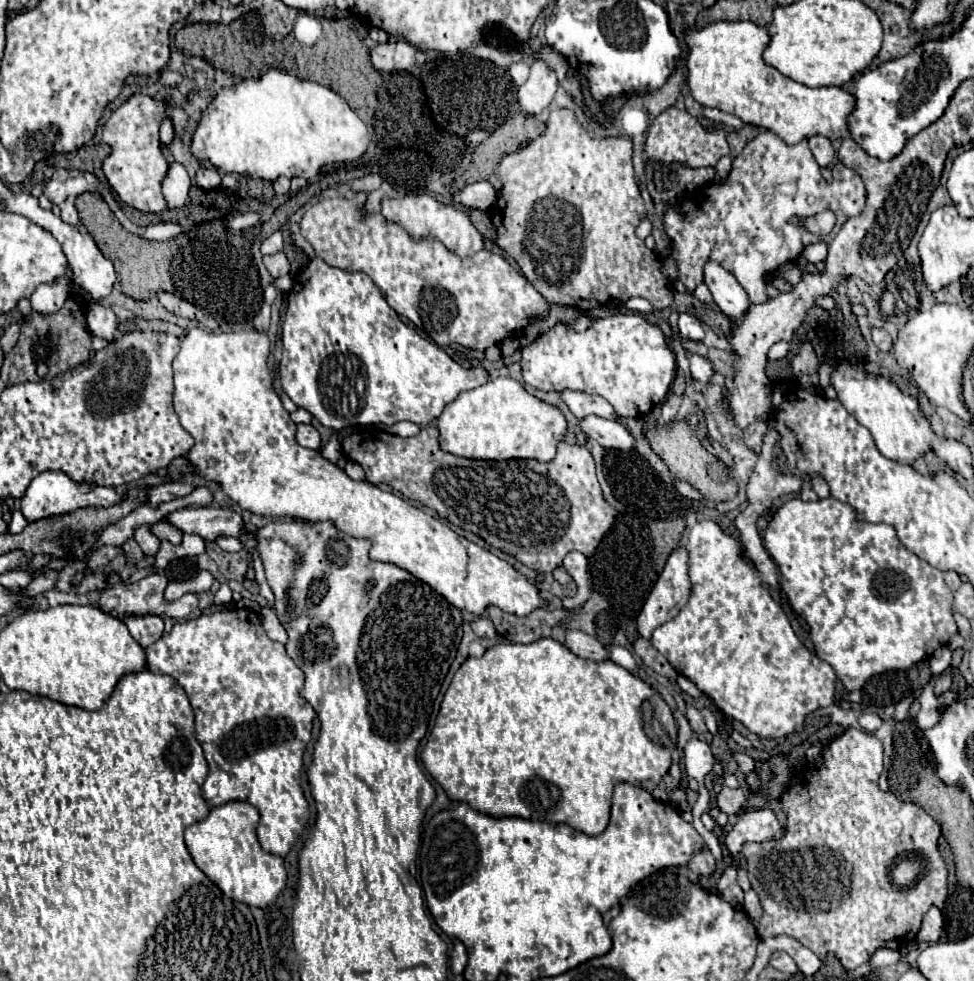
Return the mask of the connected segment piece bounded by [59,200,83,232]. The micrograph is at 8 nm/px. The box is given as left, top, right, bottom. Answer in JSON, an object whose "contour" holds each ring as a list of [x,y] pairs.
{"contour":[[[65,200],[59,208],[61,208],[61,220],[63,220],[63,222],[67,222],[67,224],[73,224],[75,228],[81,228],[81,232],[83,232],[83,226],[79,224],[79,218],[77,218],[75,204],[73,204],[73,202],[69,202],[69,200]]]}

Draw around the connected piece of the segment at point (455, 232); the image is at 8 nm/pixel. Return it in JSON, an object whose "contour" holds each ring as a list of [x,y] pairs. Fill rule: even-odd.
{"contour":[[[419,192],[415,196],[405,196],[405,198],[383,198],[381,214],[385,216],[387,222],[401,224],[409,232],[409,236],[413,236],[415,240],[421,240],[421,238],[439,240],[453,254],[457,254],[461,258],[473,256],[473,254],[477,254],[483,248],[483,238],[475,230],[475,226],[467,218],[467,214],[457,210],[457,208],[453,208],[453,206],[447,206],[447,204],[441,204],[441,202],[433,202],[433,198],[429,194],[421,194]]]}

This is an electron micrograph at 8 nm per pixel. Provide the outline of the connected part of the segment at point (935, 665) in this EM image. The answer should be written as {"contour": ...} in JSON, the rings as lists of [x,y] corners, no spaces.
{"contour":[[[941,646],[937,652],[933,652],[933,658],[931,658],[933,674],[945,672],[949,666],[951,666],[951,650],[949,646]]]}

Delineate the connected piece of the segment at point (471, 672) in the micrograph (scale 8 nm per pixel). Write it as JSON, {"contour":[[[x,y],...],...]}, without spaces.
{"contour":[[[541,638],[531,644],[511,644],[511,642],[495,644],[481,658],[467,658],[459,666],[459,670],[455,672],[455,676],[443,696],[435,726],[433,726],[433,730],[427,738],[427,744],[421,752],[421,760],[425,764],[425,768],[429,770],[429,774],[443,786],[445,794],[451,800],[465,802],[481,814],[489,814],[489,816],[497,816],[497,818],[499,816],[519,816],[519,818],[527,818],[527,820],[543,820],[543,822],[553,822],[553,824],[563,822],[583,834],[597,836],[609,824],[613,786],[617,782],[629,782],[629,784],[641,784],[645,780],[659,782],[671,766],[671,754],[673,754],[671,746],[675,748],[675,742],[677,742],[677,724],[671,714],[671,708],[661,698],[661,694],[655,692],[647,682],[633,676],[631,672],[627,672],[625,668],[617,666],[611,660],[605,660],[605,662],[583,660],[583,658],[575,656],[573,652],[569,652],[569,648],[565,648],[561,642],[557,642],[553,638]]]}

